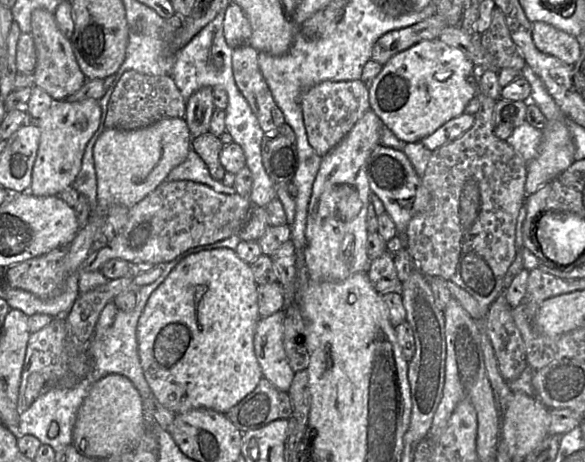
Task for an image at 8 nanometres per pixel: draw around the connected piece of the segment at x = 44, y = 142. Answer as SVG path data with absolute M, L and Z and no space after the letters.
M93 98L77 102L53 101L36 122L41 136L29 188L31 194L38 197L56 196L73 185L82 166L85 148L99 128L101 113L99 100Z

